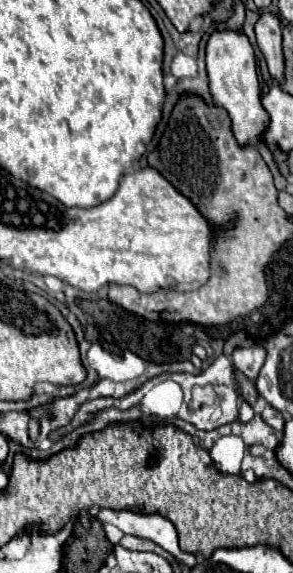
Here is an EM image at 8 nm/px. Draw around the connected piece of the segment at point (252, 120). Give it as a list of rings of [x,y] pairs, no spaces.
[[[215,30],[207,40],[205,52],[213,102],[229,112],[233,122],[233,134],[239,144],[257,144],[257,140],[263,140],[267,112],[263,110],[259,100],[259,76],[253,44],[243,30]]]

